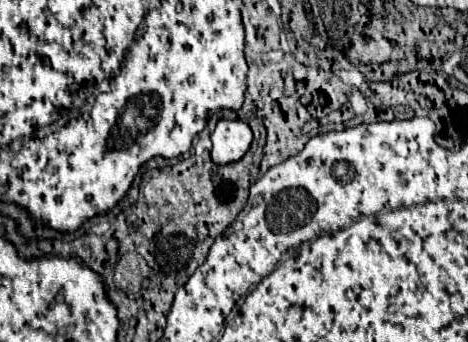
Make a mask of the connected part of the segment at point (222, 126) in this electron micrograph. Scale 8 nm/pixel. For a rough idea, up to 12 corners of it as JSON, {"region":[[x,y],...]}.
{"region":[[218,120],[212,132],[212,160],[240,160],[252,144],[242,120]]}

